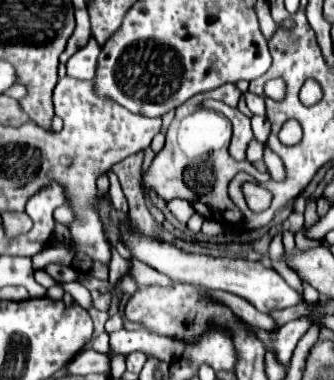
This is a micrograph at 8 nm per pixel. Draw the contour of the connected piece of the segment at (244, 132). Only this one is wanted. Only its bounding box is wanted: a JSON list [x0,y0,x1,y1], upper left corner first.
[204,100,254,160]

